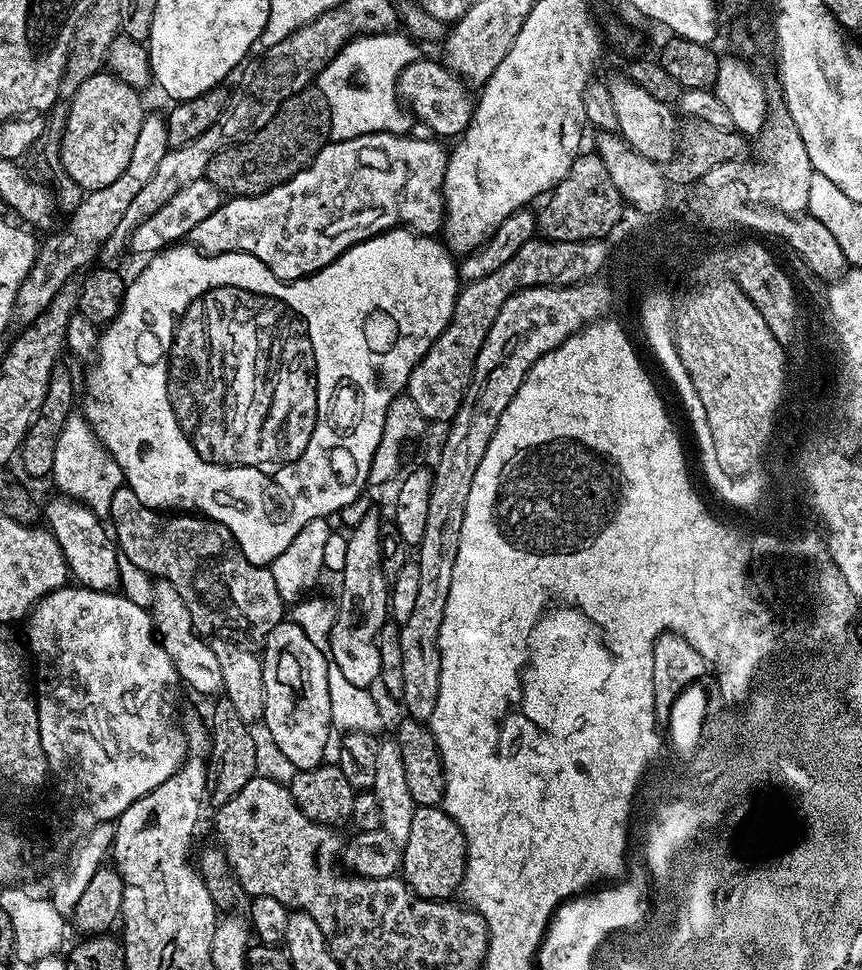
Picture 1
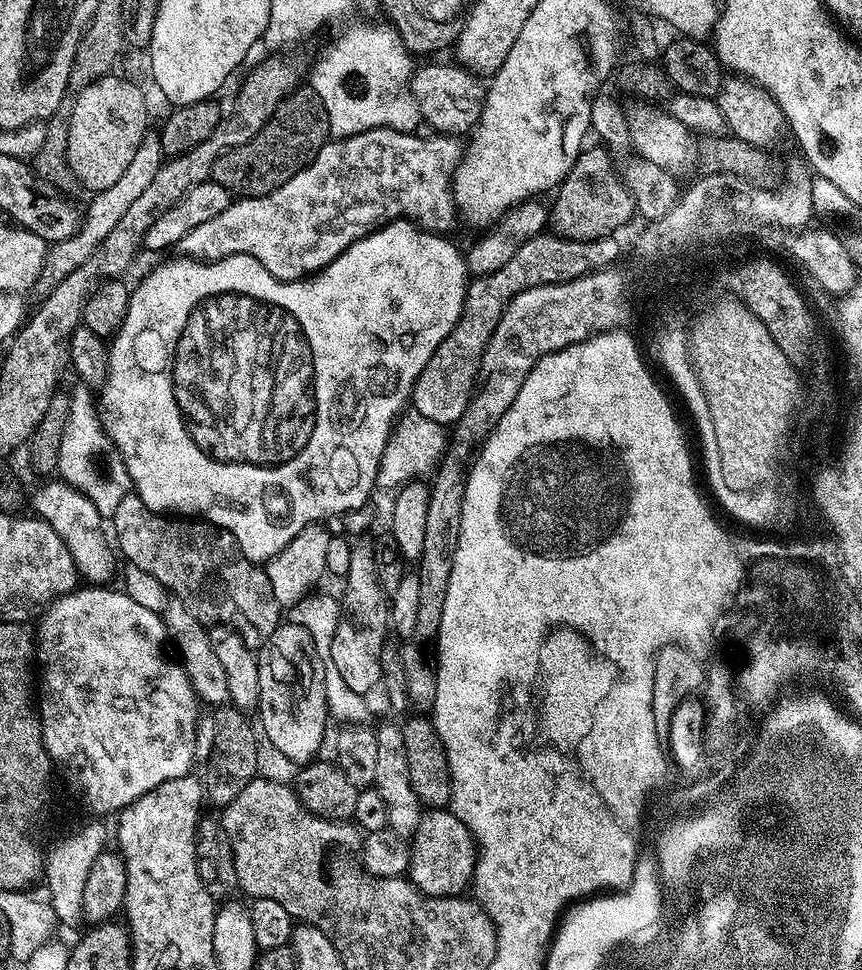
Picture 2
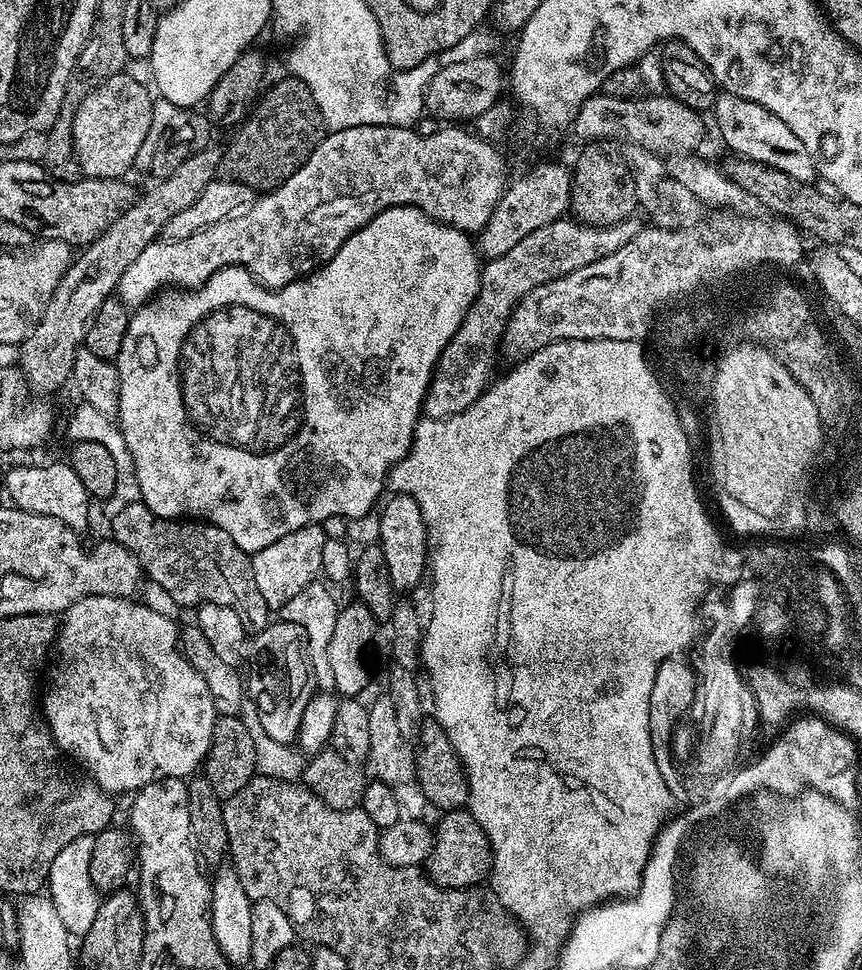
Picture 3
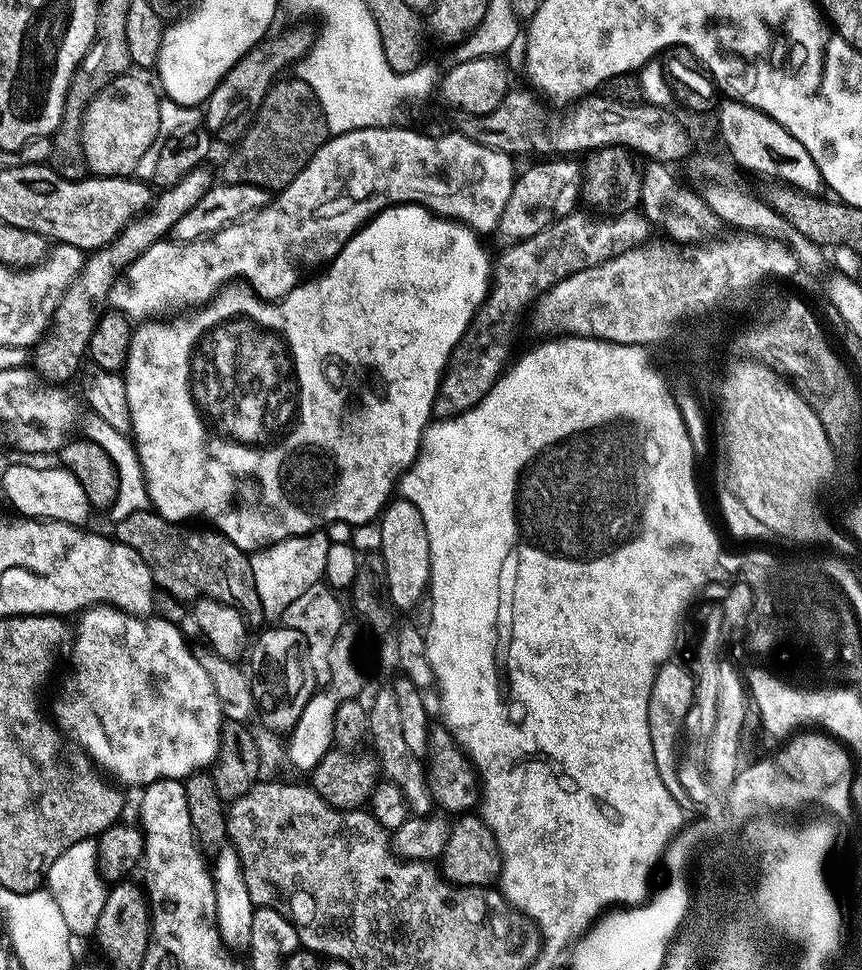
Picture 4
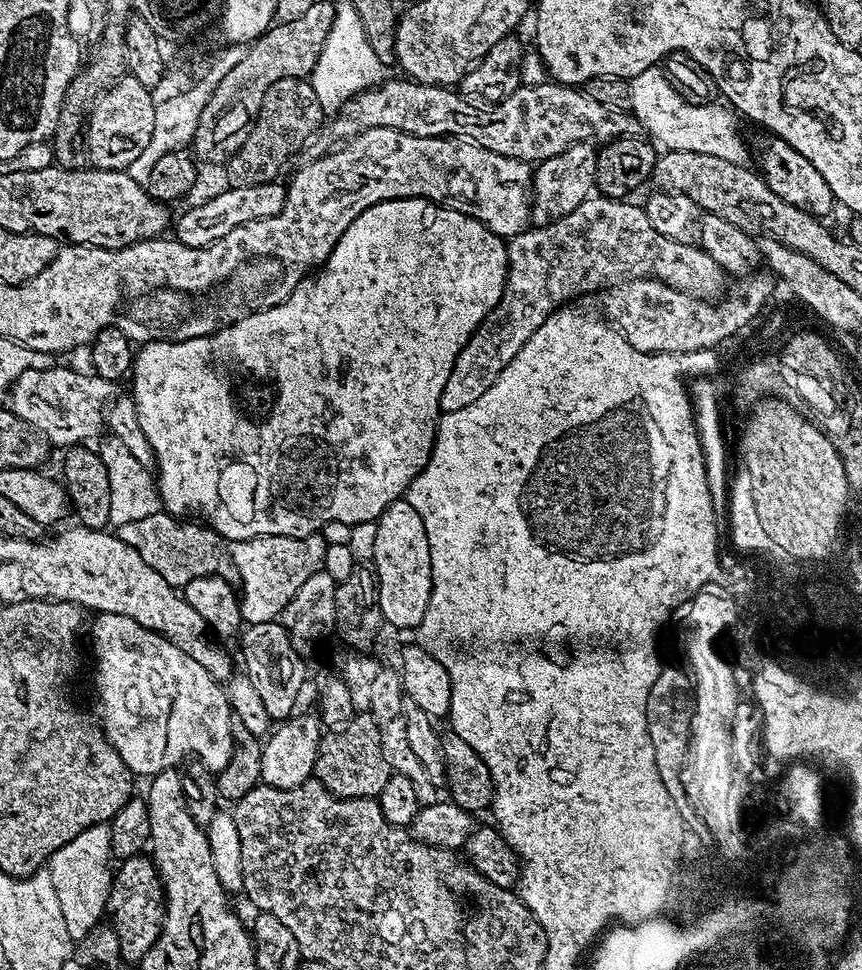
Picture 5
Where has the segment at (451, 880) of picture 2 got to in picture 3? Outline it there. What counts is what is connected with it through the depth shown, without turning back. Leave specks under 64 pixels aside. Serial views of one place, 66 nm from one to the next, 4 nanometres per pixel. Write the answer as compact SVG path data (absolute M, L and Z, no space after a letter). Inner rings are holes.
M467 810L446 812L434 824L433 846L426 861L426 875L443 888L474 888L489 879L492 847L488 835Z

